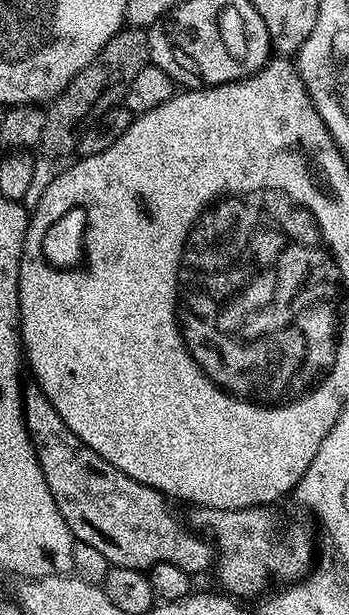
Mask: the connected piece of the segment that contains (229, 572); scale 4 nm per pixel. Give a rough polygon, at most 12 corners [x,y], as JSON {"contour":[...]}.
{"contour":[[193,507],[219,587],[256,596],[312,564],[302,525],[271,507]]}

